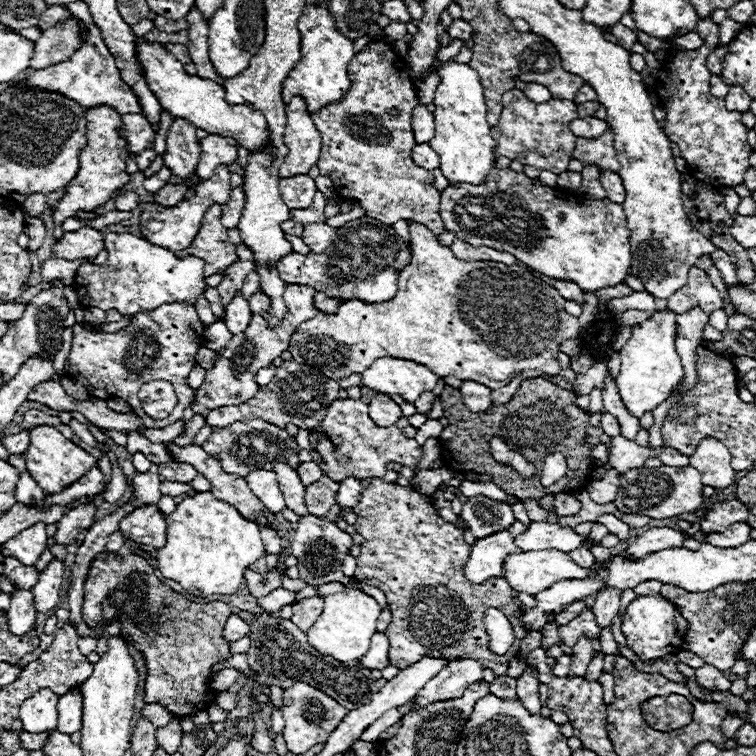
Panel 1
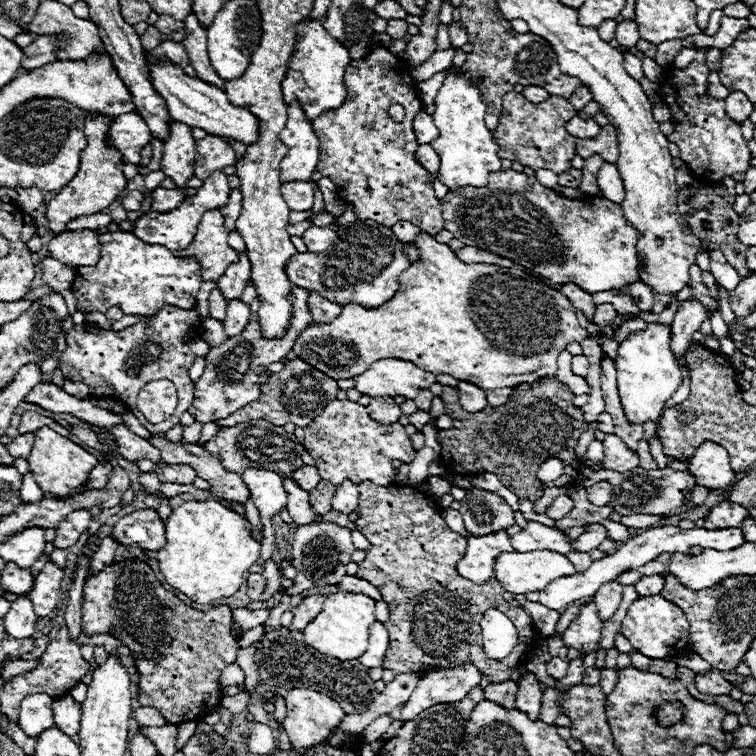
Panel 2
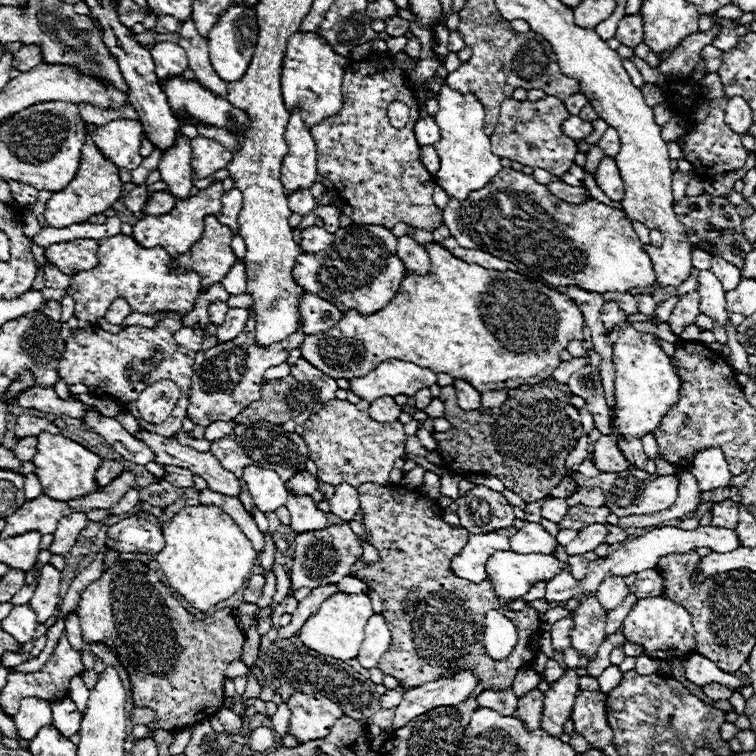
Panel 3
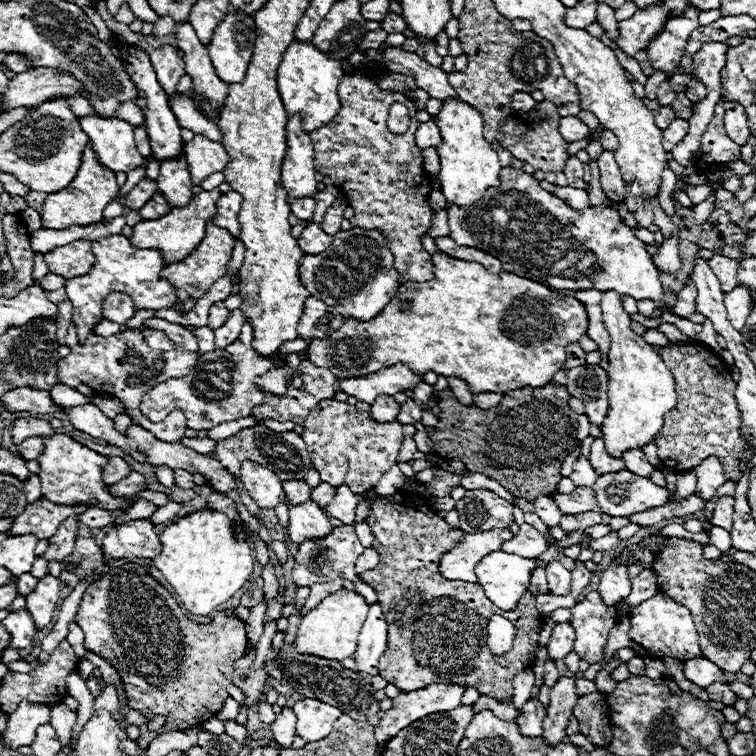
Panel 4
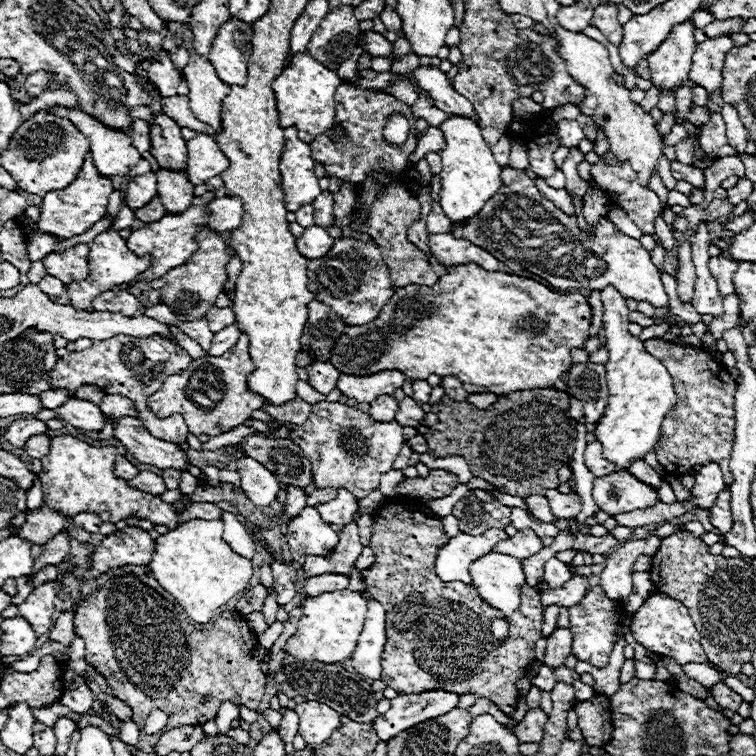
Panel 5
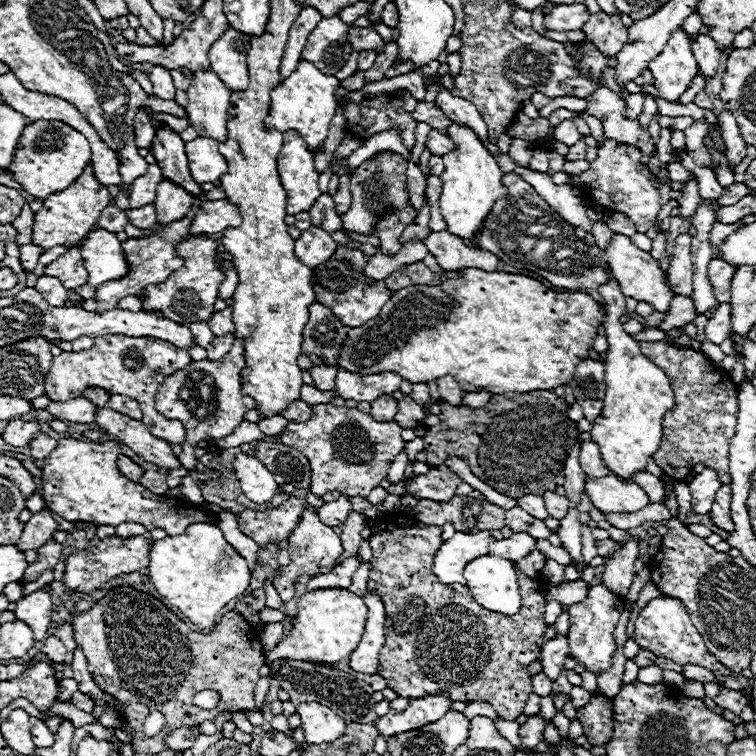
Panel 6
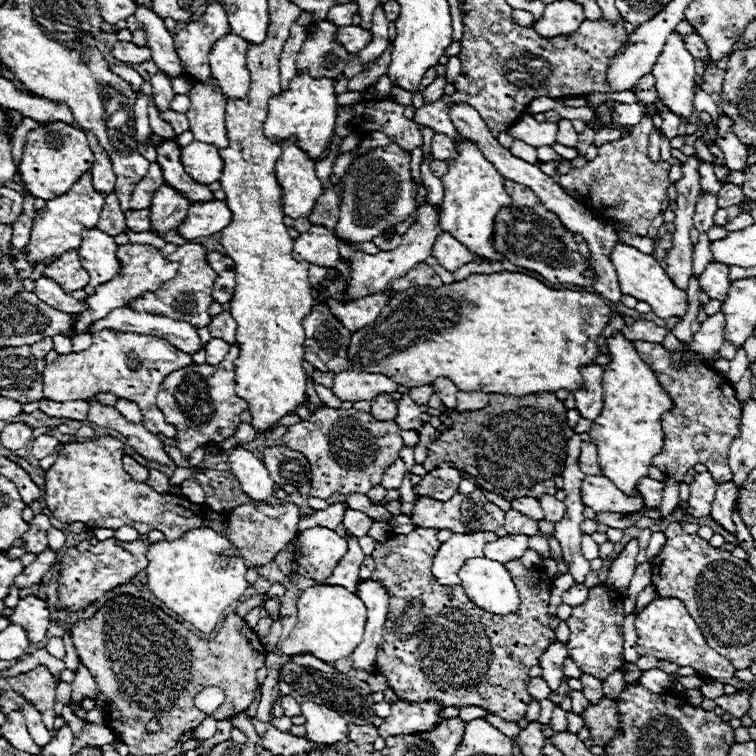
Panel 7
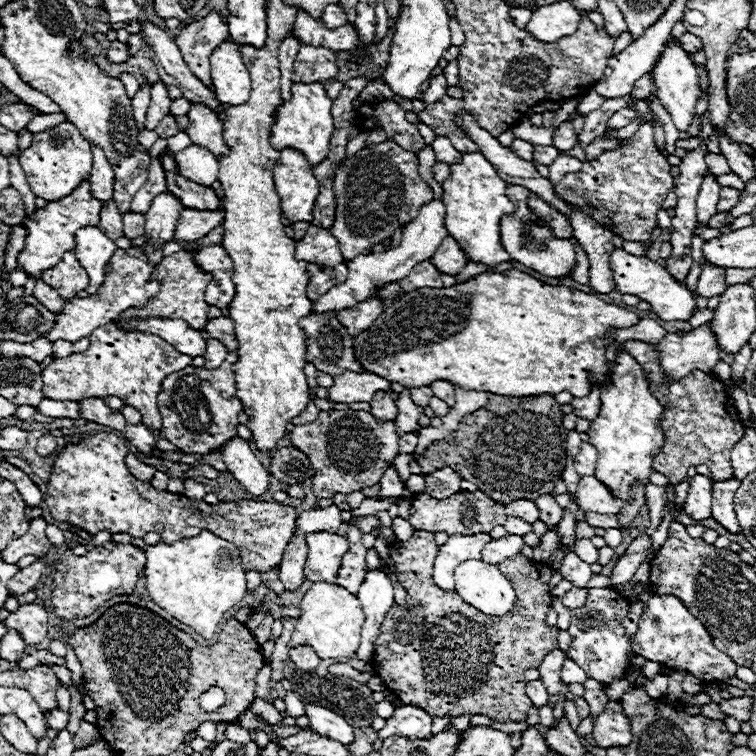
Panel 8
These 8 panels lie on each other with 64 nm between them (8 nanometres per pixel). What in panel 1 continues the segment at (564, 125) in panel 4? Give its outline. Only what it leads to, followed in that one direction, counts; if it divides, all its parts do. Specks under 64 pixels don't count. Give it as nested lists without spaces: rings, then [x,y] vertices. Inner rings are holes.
[[[594,116],[588,118],[576,118],[570,122],[570,130],[572,134],[576,134],[578,138],[598,138],[600,134],[604,134],[604,130],[608,128],[608,122],[598,120]]]

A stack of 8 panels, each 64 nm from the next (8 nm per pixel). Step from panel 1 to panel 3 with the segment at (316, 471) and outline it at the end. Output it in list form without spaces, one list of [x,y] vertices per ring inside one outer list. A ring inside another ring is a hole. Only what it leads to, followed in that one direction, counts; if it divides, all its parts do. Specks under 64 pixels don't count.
[[[304,470],[304,472],[296,474],[296,476],[292,476],[285,485],[286,488],[290,490],[290,492],[294,492],[296,496],[310,496],[310,494],[316,490],[318,480],[312,478],[312,476]]]

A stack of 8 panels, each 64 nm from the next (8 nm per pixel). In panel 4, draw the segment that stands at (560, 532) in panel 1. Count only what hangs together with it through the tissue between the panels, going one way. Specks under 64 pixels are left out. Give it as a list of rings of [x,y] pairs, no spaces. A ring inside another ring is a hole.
[[[522,524],[520,530],[518,530],[518,534],[512,540],[508,540],[508,542],[504,542],[500,546],[502,552],[518,554],[522,558],[536,558],[546,548],[548,548],[546,538],[534,526],[530,526],[530,524]]]

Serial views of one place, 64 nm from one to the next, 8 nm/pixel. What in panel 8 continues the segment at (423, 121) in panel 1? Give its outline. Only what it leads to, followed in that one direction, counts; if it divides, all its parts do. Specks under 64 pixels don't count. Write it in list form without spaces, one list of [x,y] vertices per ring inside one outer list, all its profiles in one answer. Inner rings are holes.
[[[436,136],[432,142],[432,148],[436,152],[436,160],[438,162],[446,162],[446,164],[458,164],[462,160],[462,154],[450,144],[450,140],[446,136]]]

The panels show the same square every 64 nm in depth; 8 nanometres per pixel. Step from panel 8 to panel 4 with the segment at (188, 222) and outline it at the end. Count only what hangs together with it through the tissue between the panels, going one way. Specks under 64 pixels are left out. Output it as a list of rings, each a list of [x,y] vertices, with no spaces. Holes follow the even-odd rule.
[[[230,190],[228,194],[222,194],[216,202],[216,214],[212,216],[212,222],[220,228],[226,228],[232,236],[238,236],[240,224],[238,224],[238,212],[240,212],[242,196]]]

